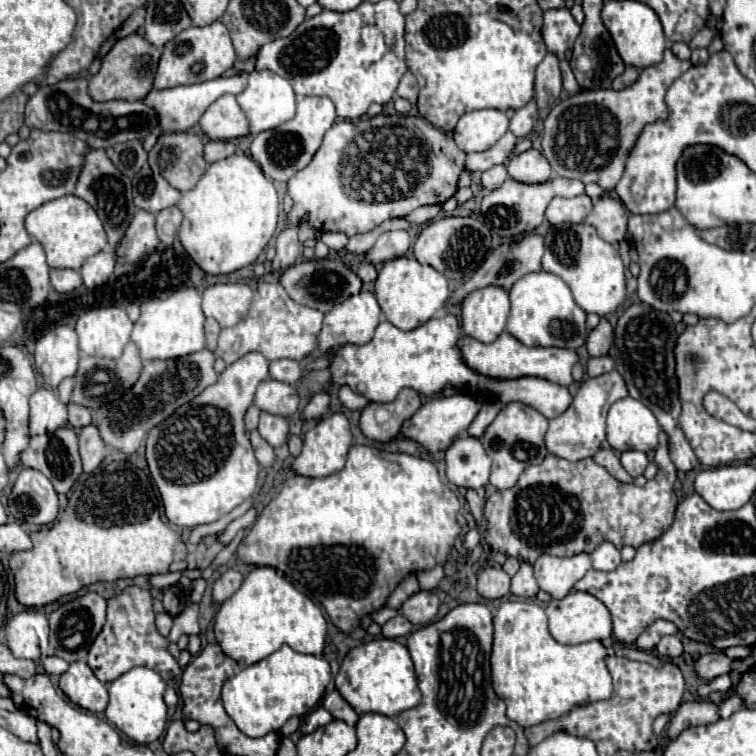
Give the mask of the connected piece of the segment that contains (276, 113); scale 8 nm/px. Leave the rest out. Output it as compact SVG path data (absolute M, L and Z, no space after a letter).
M253 71L247 77L247 87L237 95L237 103L249 121L249 133L257 135L267 129L275 129L295 115L295 93L287 79L275 75L273 71Z

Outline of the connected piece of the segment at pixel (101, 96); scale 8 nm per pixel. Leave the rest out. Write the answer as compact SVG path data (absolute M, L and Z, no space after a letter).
M133 33L129 37L119 39L113 49L103 57L101 71L89 79L89 97L93 101L111 101L111 99L127 99L127 101L139 101L145 99L145 95L153 87L155 79L155 67L159 63L161 49L151 45L141 35Z

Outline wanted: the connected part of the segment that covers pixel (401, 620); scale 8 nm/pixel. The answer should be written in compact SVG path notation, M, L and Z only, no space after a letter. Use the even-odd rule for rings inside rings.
M399 613L397 617L389 619L381 629L383 629L383 637L389 637L389 639L395 639L395 637L403 637L403 635L409 635L411 633L411 623Z

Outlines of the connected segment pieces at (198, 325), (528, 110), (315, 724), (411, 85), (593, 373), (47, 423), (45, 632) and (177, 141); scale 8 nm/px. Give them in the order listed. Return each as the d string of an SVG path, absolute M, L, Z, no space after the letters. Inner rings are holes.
M183 289L171 293L167 299L149 299L139 305L139 319L131 321L131 341L139 347L141 359L177 359L201 351L205 347L205 333L203 333L205 315L201 311L201 295L195 289Z
M529 101L525 107L515 111L515 115L513 115L511 123L509 123L509 131L513 131L515 137L525 137L533 129L533 125L537 121L537 113L539 111L535 107L535 101Z
M317 707L317 709L313 709L313 711L303 719L303 723L301 723L301 733L307 735L307 733L311 733L311 731L323 727L323 725L327 725L329 721L333 721L331 713L325 711L323 707Z
M407 71L407 73L401 77L401 81L399 81L397 95L403 97L403 99L407 99L411 105L415 105L415 103L417 103L417 93L419 93L419 89L417 89L417 79L415 79L415 75L413 75L411 71Z
M603 355L603 357L589 357L587 361L587 375L589 377L599 377L607 371L611 371L615 367L613 359L609 355Z
M37 389L31 397L31 435L51 433L67 425L67 405L51 389Z
M28 608L7 625L7 643L15 657L39 661L49 641L49 621L42 609Z
M165 133L149 151L149 165L155 173L161 173L171 187L185 193L197 185L207 169L203 141L195 133Z

